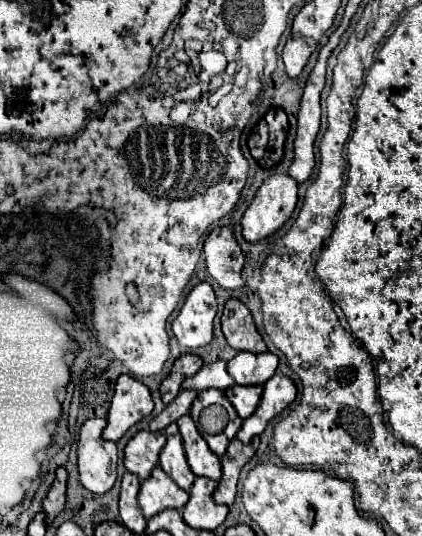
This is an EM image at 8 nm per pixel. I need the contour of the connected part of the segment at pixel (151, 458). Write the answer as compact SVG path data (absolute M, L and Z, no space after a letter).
M138 431L124 449L124 465L130 473L146 479L152 469L158 465L158 457L162 451L166 437L164 431Z

